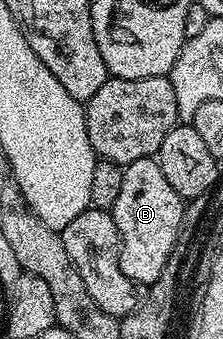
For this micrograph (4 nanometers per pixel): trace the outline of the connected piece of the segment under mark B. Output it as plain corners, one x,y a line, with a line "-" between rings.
140,158
125,165
124,182
112,213
119,231
119,268
138,286
155,284
176,246
176,234
184,211
184,201
160,170
157,159

